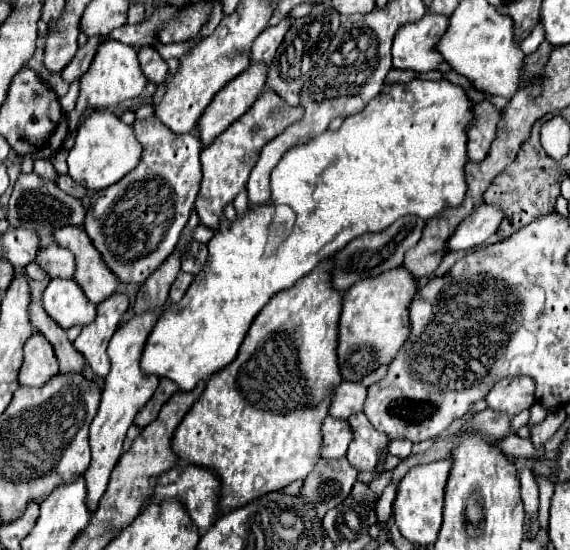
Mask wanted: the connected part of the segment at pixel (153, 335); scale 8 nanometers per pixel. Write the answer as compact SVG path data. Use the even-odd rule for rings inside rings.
M412 80L408 84L394 84L394 86L388 86L384 90L386 96L390 96L390 100L382 100L382 94L376 96L362 112L354 114L354 116L348 116L342 126L338 130L326 130L322 132L320 136L308 140L306 144L302 146L294 146L294 150L290 150L280 162L278 166L272 170L272 196L266 204L260 204L260 206L248 206L248 210L244 214L236 214L234 220L228 220L226 216L220 220L220 226L214 230L214 236L212 240L208 242L208 260L206 264L200 268L200 272L194 276L194 282L190 284L190 288L186 290L184 298L178 302L178 304L168 304L158 322L154 324L146 344L144 344L144 350L142 350L142 360L140 360L140 366L142 366L142 372L146 376L160 376L160 378L170 378L172 382L176 382L180 386L180 390L192 390L198 380L208 380L214 372L218 372L220 368L224 368L226 364L230 364L236 354L238 354L238 348L252 324L252 320L256 318L256 314L268 304L268 300L290 288L296 280L304 278L306 274L310 274L324 258L330 258L334 252L342 250L348 242L352 242L354 238L362 236L362 234L368 234L368 232L382 232L386 230L386 226L390 226L392 222L396 222L398 218L402 216L418 216L422 220L426 218L434 218L434 214L438 214L440 210L444 210L446 206L458 206L466 194L466 180L464 180L464 164L468 162L466 158L466 122L468 122L468 116L470 116L470 100L466 98L466 92L456 86L456 84L450 84L446 80L438 80L438 82L428 82L428 80ZM280 204L286 204L290 206L294 212L296 212L296 220L292 224L292 228L284 234L284 236L272 236L270 232L270 220L274 218L274 212L276 212L276 206Z

